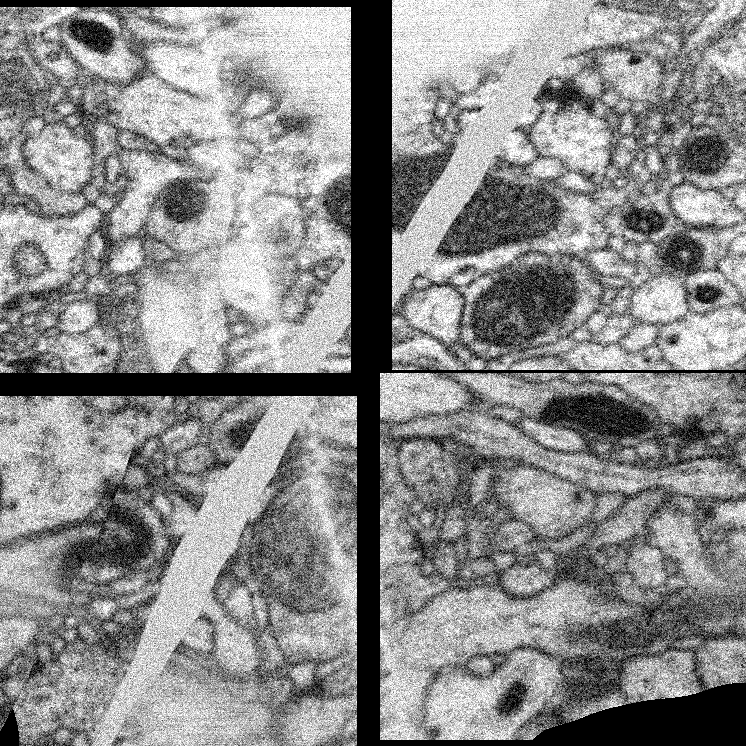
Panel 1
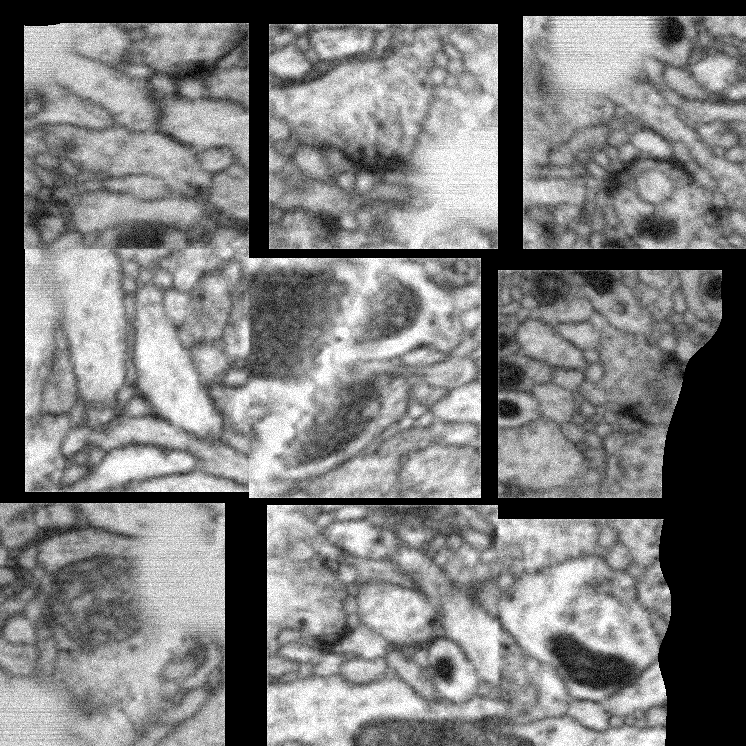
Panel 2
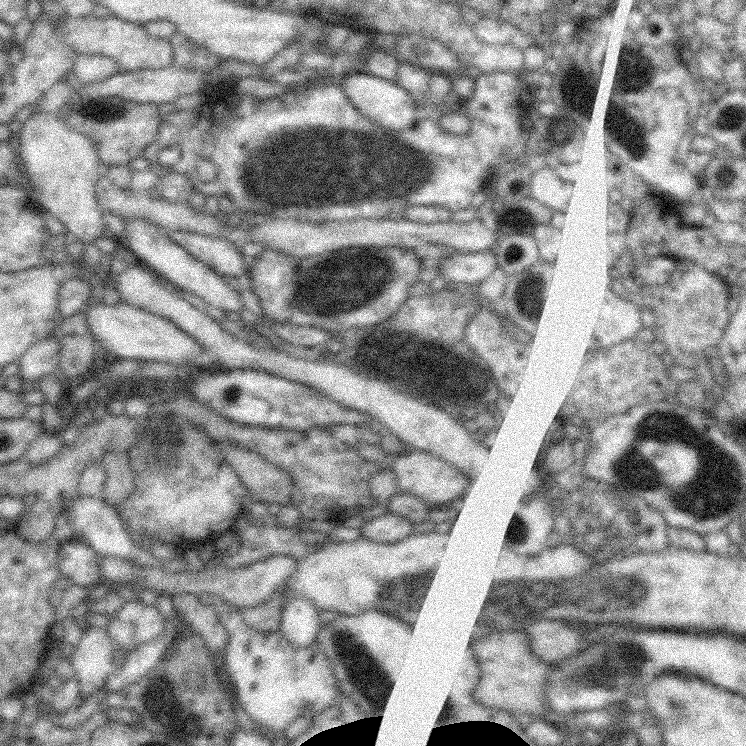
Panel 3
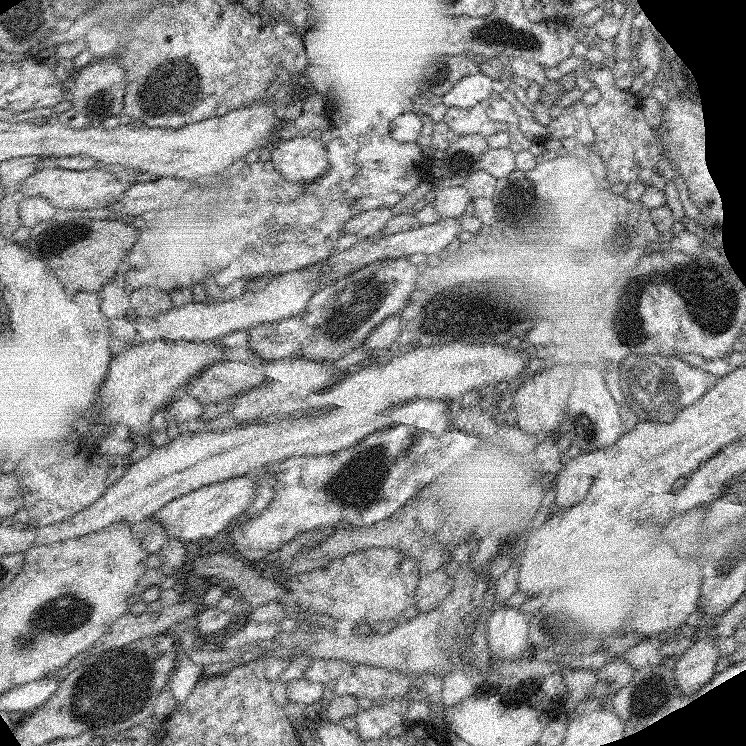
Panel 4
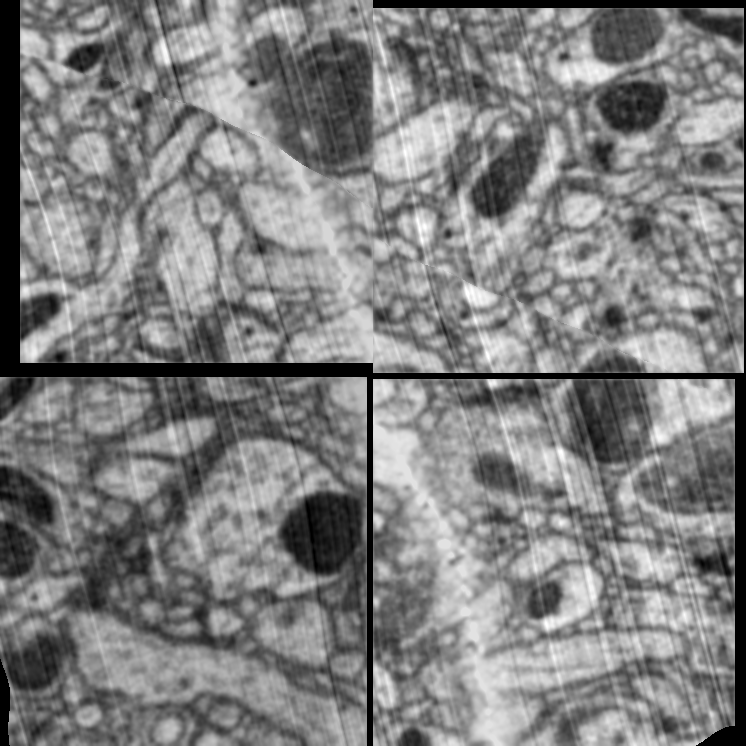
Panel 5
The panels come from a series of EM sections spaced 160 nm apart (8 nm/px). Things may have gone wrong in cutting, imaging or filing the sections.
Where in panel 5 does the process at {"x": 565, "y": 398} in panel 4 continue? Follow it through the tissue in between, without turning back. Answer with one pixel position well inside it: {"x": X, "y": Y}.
{"x": 555, "y": 549}

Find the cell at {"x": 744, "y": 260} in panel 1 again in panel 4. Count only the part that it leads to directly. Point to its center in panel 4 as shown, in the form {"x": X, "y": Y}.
{"x": 497, "y": 162}

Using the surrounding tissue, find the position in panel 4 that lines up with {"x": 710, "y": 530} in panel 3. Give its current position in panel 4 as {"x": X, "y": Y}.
{"x": 738, "y": 349}

